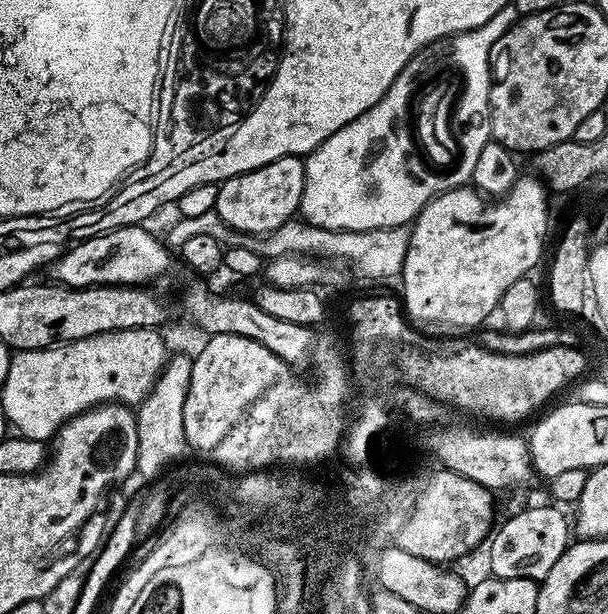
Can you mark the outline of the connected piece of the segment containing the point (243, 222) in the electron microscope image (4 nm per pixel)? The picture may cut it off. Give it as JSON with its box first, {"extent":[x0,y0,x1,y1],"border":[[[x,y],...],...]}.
{"extent":[216,156,305,237],"border":[[[284,156],[275,162],[267,162],[267,166],[259,166],[250,172],[244,172],[238,176],[232,176],[221,181],[217,190],[216,211],[227,226],[237,231],[246,232],[257,237],[271,232],[276,227],[282,226],[286,220],[292,220],[298,215],[303,198],[303,186],[305,185],[305,162],[299,156]]]}

